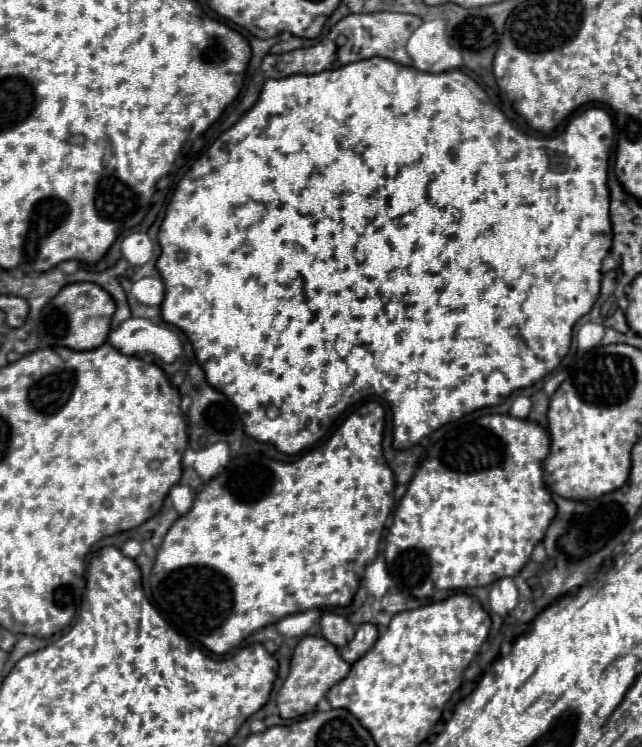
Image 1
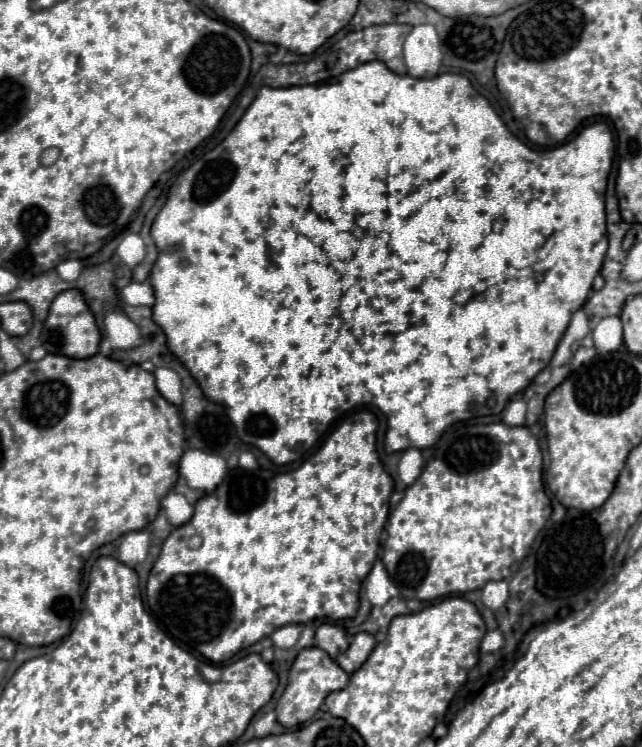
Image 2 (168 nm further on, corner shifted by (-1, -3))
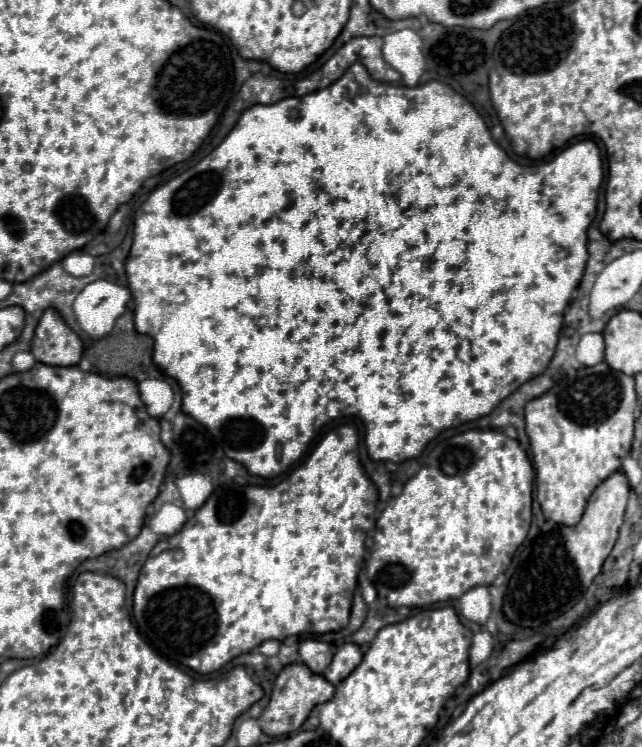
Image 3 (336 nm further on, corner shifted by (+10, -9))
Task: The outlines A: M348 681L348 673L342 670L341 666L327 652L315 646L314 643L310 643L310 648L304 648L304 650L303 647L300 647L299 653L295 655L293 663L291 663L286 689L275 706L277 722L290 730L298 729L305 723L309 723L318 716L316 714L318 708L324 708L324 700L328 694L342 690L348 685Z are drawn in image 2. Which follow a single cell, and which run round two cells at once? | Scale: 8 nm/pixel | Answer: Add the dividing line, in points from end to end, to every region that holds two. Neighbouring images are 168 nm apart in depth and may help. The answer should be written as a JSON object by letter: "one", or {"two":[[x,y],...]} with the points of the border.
{"A":"one"}

